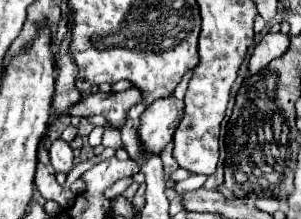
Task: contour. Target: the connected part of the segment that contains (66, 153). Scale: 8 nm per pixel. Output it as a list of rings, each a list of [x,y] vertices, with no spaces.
[[[56,139],[52,145],[50,145],[50,161],[52,161],[52,167],[56,173],[70,173],[72,165],[74,165],[74,155],[72,155],[72,149],[66,141],[62,139]]]

